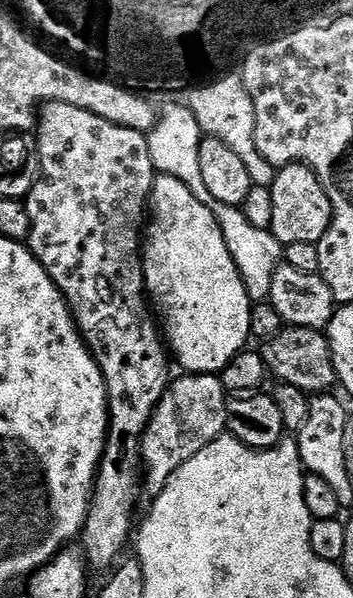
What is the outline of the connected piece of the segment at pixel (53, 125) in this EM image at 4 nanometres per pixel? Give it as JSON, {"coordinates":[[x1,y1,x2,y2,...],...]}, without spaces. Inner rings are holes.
{"coordinates":[[43,103,38,110,38,125,34,133,40,153,40,178,26,199,30,216,26,245,68,302,68,311,76,322,76,329,94,356,108,389,108,440,104,443,100,471,96,473,96,484,92,487,92,502,88,505,88,518,82,531,82,550,93,567,111,567,127,546,129,549,134,534,132,517,136,514,140,490,142,494,140,438,162,396,168,391,170,381,170,354,146,297,142,257,142,231,146,226,146,211,158,171,154,160,150,160,145,131,116,126,74,104]]}

